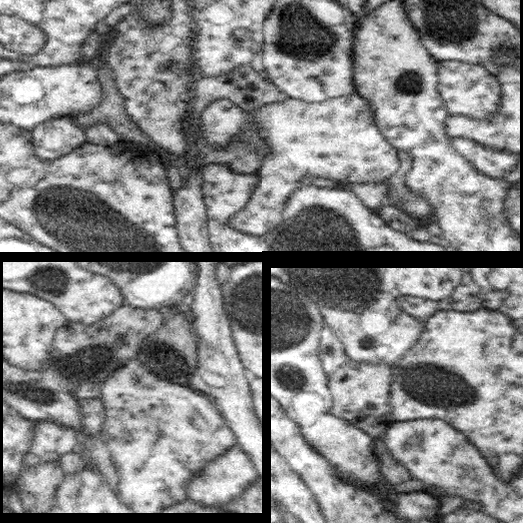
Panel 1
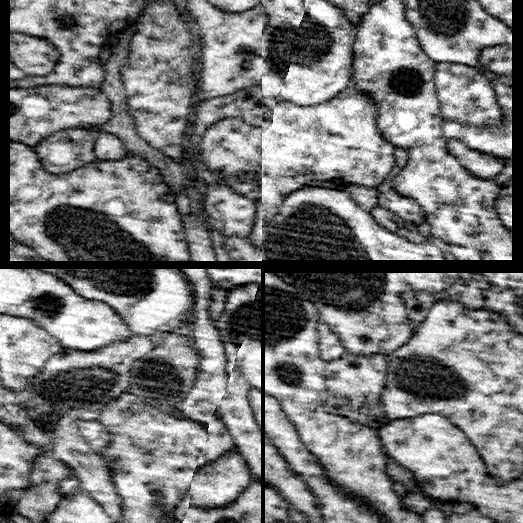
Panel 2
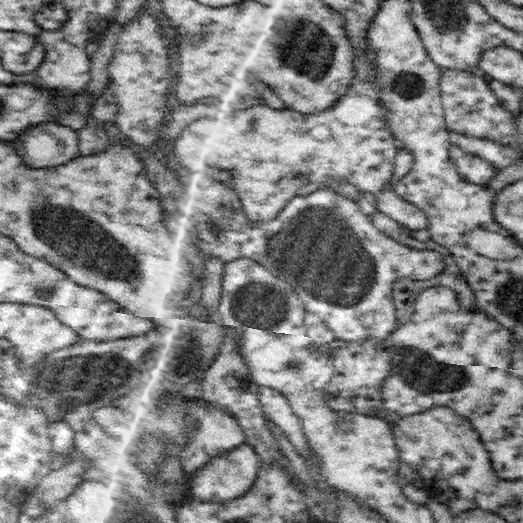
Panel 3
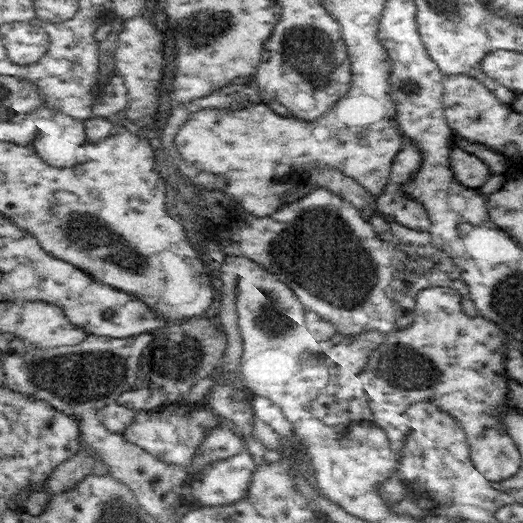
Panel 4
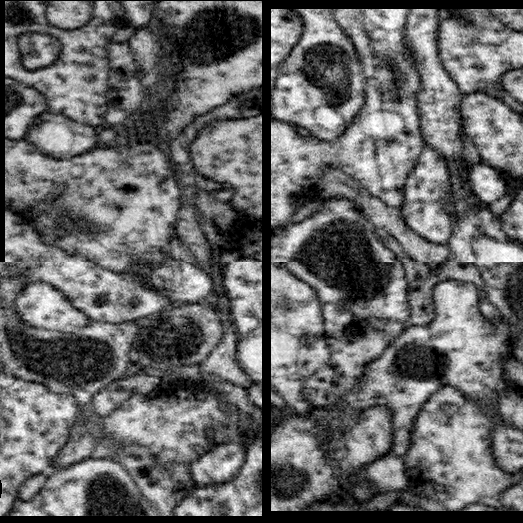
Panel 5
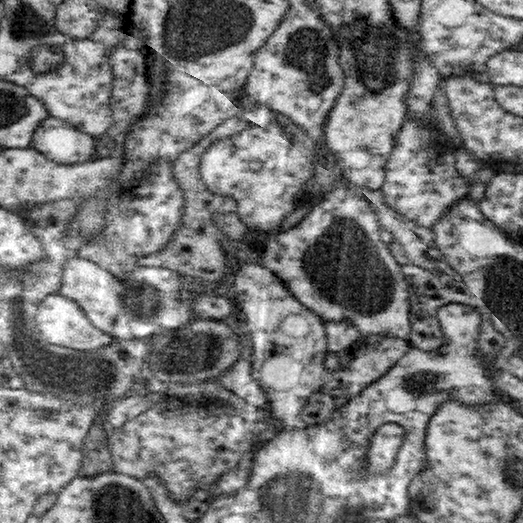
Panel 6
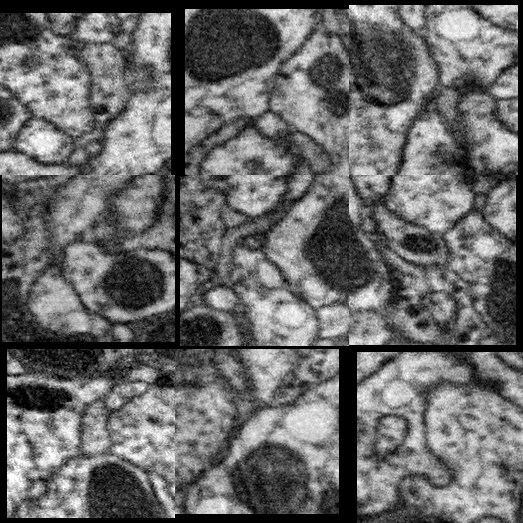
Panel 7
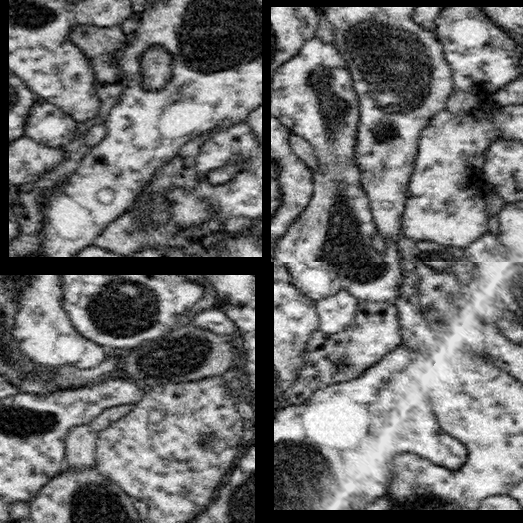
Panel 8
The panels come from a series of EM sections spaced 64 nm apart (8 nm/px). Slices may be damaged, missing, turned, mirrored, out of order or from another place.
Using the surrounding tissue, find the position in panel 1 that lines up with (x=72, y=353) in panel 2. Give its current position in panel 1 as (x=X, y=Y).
(x=78, y=327)

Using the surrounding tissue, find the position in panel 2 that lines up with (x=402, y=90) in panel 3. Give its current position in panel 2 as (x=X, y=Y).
(x=401, y=86)

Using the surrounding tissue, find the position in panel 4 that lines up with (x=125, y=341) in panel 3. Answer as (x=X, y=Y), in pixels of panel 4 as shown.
(x=125, y=340)

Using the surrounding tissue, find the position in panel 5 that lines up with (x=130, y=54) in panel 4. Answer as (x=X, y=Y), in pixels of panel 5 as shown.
(x=143, y=60)

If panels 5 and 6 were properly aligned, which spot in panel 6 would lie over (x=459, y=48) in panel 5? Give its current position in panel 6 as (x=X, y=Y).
(x=439, y=30)

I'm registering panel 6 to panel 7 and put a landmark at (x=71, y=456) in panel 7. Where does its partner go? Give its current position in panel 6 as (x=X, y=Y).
(x=76, y=470)

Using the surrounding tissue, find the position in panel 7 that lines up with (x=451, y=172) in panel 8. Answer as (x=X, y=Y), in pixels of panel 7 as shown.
(x=440, y=164)

